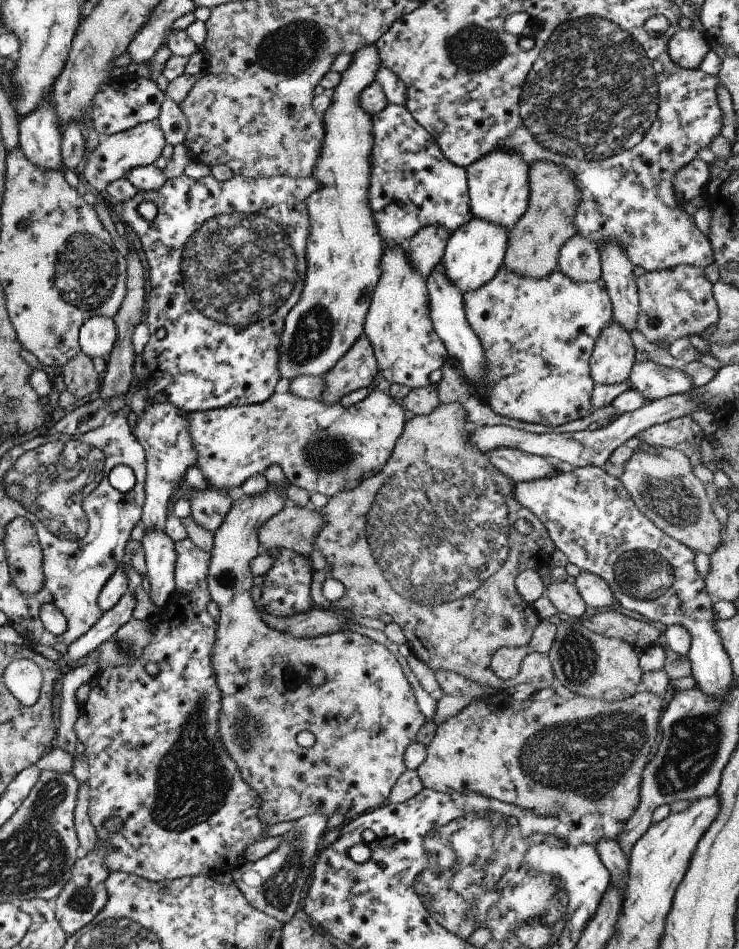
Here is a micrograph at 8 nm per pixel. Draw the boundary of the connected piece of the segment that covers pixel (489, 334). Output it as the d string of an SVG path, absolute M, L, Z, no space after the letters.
M501 267L497 270L497 274L495 274L489 282L483 284L481 288L463 294L462 302L465 319L471 330L477 334L477 338L479 338L479 342L481 342L481 348L483 348L483 352L485 352L485 360L487 360L487 382L485 382L487 394L485 394L485 398L480 398L479 400L484 402L493 413L509 419L515 419L519 422L541 424L551 428L570 421L582 419L589 415L589 408L591 408L589 398L591 397L592 388L595 386L589 376L589 358L591 358L593 346L595 346L595 342L597 342L601 330L603 330L609 323L609 320L612 319L612 307L610 306L604 283L600 279L595 280L595 282L571 282L565 274L561 274L557 269L551 272L549 276L536 280L535 278L517 276L517 274L513 274L513 272L509 274L507 270L503 270L503 267Z

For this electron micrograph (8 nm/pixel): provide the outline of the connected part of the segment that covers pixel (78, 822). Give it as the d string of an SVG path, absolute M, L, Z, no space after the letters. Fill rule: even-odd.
M87 781L78 784L76 802L73 810L74 828L80 850L79 853L91 851L97 840L95 830L87 815L89 790Z

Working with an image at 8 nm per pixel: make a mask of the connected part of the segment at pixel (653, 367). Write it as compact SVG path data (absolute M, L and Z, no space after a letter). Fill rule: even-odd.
M650 359L634 362L627 380L630 388L639 392L647 401L675 394L687 396L694 387L680 371L680 367L663 367Z

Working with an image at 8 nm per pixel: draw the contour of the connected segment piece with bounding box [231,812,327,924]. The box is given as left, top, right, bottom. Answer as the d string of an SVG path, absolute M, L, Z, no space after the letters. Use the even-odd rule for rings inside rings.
M317 812L299 818L287 832L281 834L281 842L273 852L269 852L256 862L244 861L231 871L232 882L253 909L275 918L281 924L293 918L301 900L301 890L307 888L312 874L315 860L311 860L311 857L318 854L317 842L327 832L326 823L327 818Z

